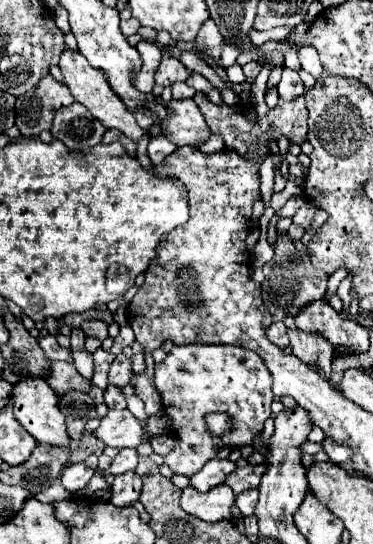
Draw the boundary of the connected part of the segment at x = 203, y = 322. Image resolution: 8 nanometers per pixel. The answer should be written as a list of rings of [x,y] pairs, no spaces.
[[[190,146],[179,148],[179,154],[169,155],[162,164],[154,166],[154,174],[178,178],[188,190],[188,208],[190,220],[180,228],[162,236],[156,252],[158,258],[146,270],[142,288],[136,292],[134,300],[128,306],[128,324],[136,334],[136,340],[146,352],[146,370],[134,374],[132,388],[134,394],[144,402],[146,414],[154,416],[162,410],[162,400],[154,388],[154,358],[152,350],[160,348],[166,340],[174,344],[236,344],[254,352],[264,350],[266,330],[272,324],[272,314],[262,306],[260,286],[252,280],[252,260],[250,250],[246,248],[246,236],[252,222],[252,206],[260,200],[260,174],[258,160],[248,160],[238,152],[216,152],[202,154]]]

